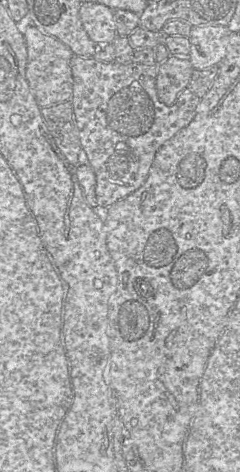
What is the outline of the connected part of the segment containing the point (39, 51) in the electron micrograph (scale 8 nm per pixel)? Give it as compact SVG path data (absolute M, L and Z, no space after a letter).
M18 26L22 29L27 45L26 78L38 105L43 108L64 101L73 95L71 49L54 36L41 32L34 26Z

